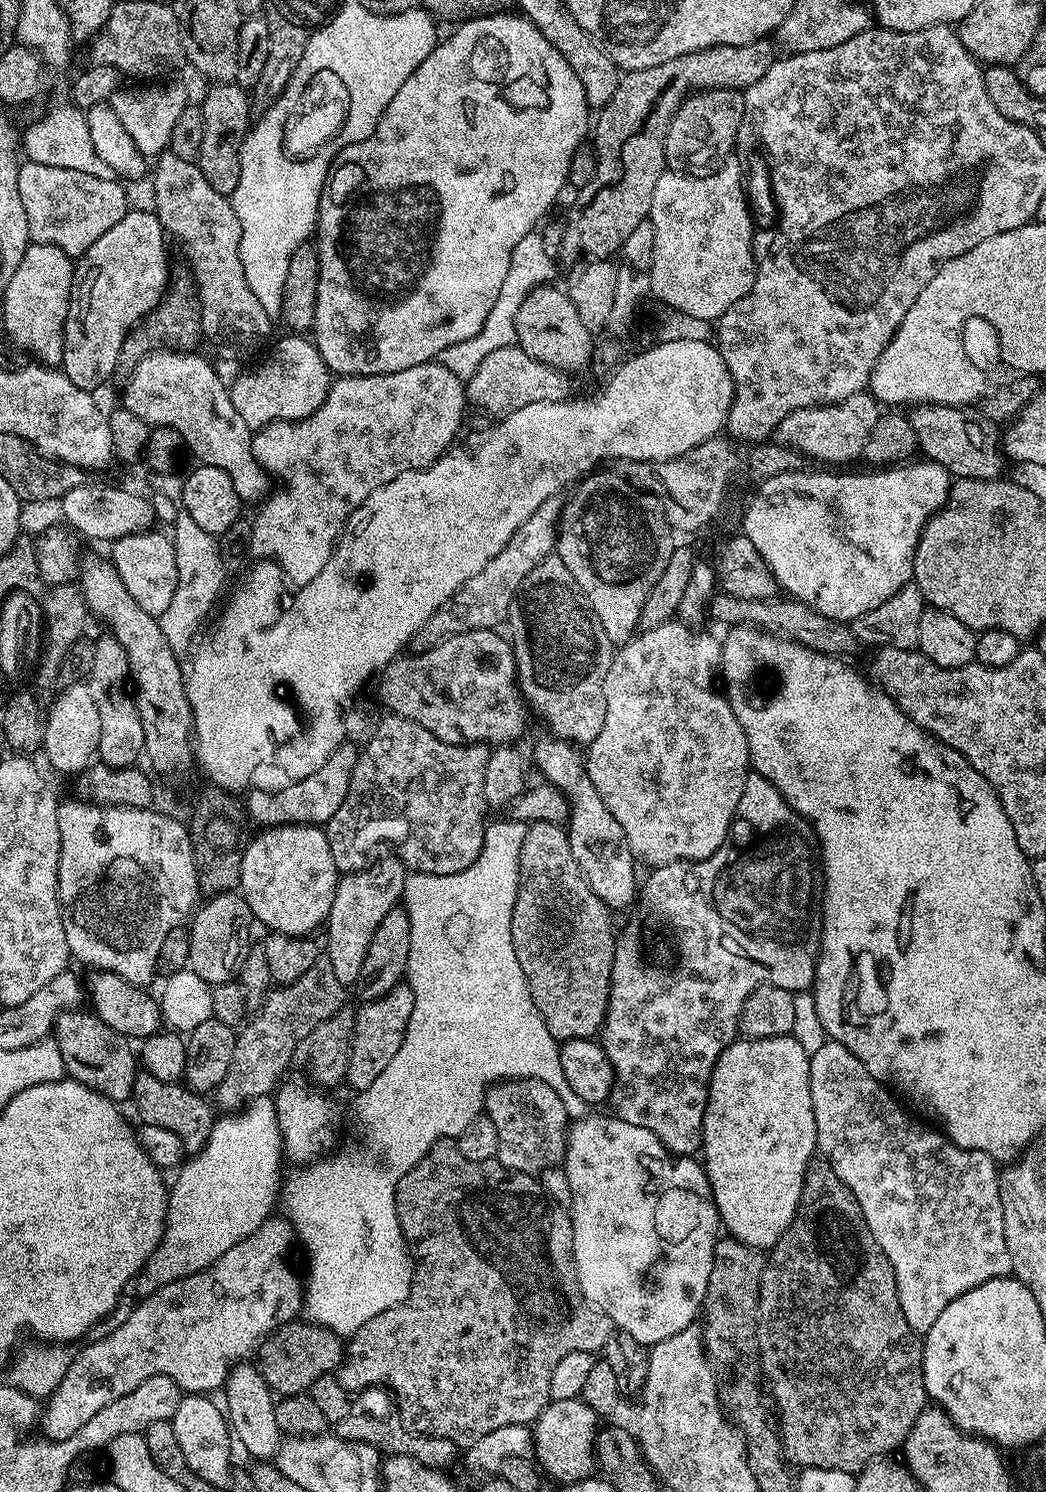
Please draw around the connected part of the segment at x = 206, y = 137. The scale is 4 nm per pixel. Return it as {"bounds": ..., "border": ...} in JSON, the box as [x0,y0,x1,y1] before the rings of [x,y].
{"bounds":[198,82,254,197],"border":[[[235,82],[212,84],[209,89],[204,96],[204,102],[199,105],[204,119],[205,133],[202,136],[198,163],[202,174],[206,174],[206,182],[210,182],[210,186],[218,190],[220,196],[231,197],[233,190],[238,186],[240,148],[244,145],[244,137],[250,131],[254,104],[249,93]]]}

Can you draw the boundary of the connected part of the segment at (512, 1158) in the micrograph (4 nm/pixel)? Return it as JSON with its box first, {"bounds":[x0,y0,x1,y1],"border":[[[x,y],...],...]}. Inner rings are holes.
{"bounds":[484,1080,570,1176],"border":[[[513,1080],[489,1087],[484,1095],[484,1112],[498,1130],[500,1149],[495,1159],[512,1172],[536,1176],[547,1168],[563,1165],[568,1150],[570,1117],[555,1088],[541,1080]]]}

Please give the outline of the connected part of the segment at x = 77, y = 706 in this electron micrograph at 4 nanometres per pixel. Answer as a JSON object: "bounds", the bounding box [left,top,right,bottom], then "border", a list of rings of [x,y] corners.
{"bounds":[42,682,102,774],"border":[[[72,682],[67,687],[57,700],[55,697],[51,701],[42,753],[58,771],[79,774],[97,759],[102,722],[98,722],[98,706],[94,706],[87,683]]]}

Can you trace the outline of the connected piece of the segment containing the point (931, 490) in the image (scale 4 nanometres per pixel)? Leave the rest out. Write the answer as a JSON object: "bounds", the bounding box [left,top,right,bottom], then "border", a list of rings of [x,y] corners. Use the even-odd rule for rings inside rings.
{"bounds":[742,459,953,622],"border":[[[921,459],[921,464],[917,462],[908,462],[903,466],[892,466],[887,470],[870,470],[868,474],[848,474],[838,476],[834,470],[820,470],[824,472],[808,472],[801,470],[799,472],[787,472],[770,476],[759,481],[760,493],[748,504],[748,509],[744,512],[744,527],[742,532],[754,542],[754,550],[762,554],[762,558],[774,574],[777,585],[784,588],[789,597],[794,600],[800,600],[803,604],[813,608],[818,614],[822,614],[828,620],[837,622],[851,622],[862,614],[874,610],[874,606],[882,606],[886,598],[894,598],[898,590],[902,590],[905,584],[913,579],[912,560],[916,557],[916,547],[920,541],[920,536],[924,532],[924,526],[933,514],[940,511],[948,503],[948,490],[952,486],[953,477],[949,476],[946,469],[941,464],[933,464],[931,460]]]}

